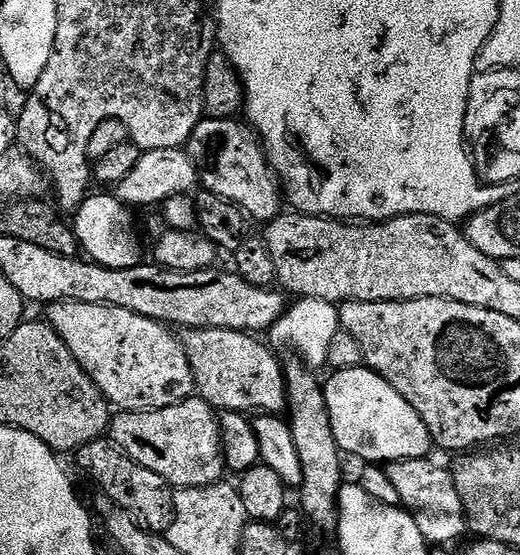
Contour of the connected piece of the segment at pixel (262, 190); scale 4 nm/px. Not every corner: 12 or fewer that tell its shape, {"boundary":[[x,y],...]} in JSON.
{"boundary":[[207,117],[185,150],[206,192],[260,223],[285,205],[259,134]]}

